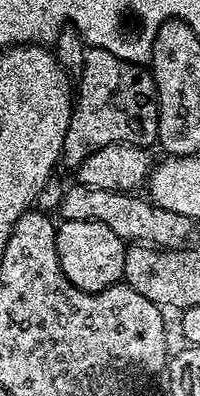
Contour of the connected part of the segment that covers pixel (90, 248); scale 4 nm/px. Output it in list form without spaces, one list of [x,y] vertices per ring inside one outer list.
[[[63,220],[56,227],[57,258],[73,286],[86,292],[103,292],[123,280],[128,245],[109,226],[96,220]]]

